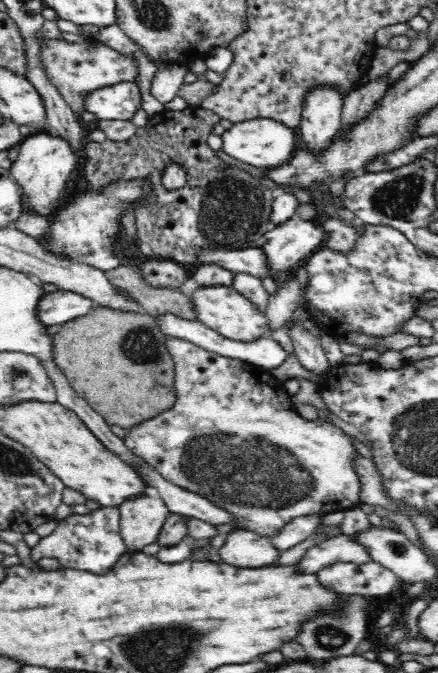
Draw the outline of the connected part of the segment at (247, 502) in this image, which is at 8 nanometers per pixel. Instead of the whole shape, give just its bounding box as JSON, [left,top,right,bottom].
[124,336,361,536]

